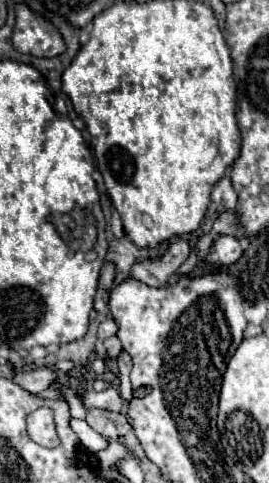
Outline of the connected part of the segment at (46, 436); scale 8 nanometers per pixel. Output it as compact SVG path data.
M39 408L27 418L27 434L41 446L52 448L59 444L53 412L48 408Z

